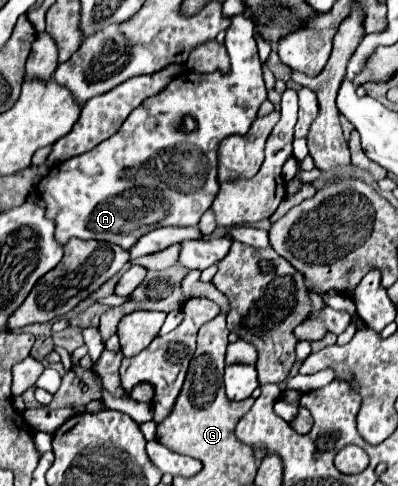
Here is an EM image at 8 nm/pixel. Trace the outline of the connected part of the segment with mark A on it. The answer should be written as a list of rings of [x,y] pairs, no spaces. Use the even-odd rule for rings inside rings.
[[[234,16],[232,26],[226,30],[226,44],[232,64],[230,74],[190,72],[186,78],[174,78],[158,96],[144,100],[142,106],[126,118],[112,138],[104,140],[82,156],[74,156],[54,166],[50,174],[40,180],[38,194],[46,202],[46,216],[56,222],[56,240],[60,244],[66,244],[70,238],[104,240],[130,250],[144,234],[156,228],[198,224],[200,216],[212,206],[220,190],[216,166],[220,140],[232,134],[246,134],[250,124],[256,120],[260,104],[266,100],[266,86],[262,80],[262,64],[254,42],[252,20],[246,16]],[[182,144],[190,144],[190,148],[202,148],[202,152],[206,152],[206,160],[210,160],[210,178],[206,176],[206,184],[202,184],[198,192],[190,192],[190,196],[182,196],[182,192],[174,192],[174,188],[162,184],[162,148],[182,148]]]

